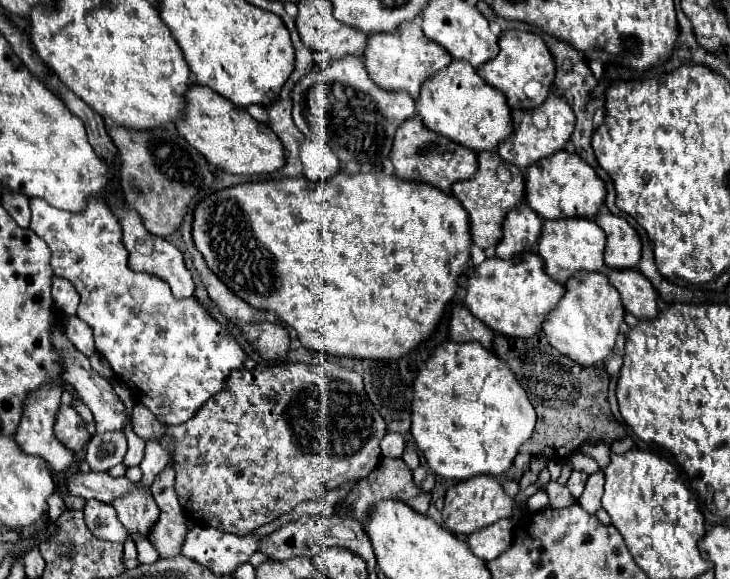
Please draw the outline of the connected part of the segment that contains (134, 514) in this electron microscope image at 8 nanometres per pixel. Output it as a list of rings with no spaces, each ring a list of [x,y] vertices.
[[[134,491],[114,501],[114,509],[118,511],[118,519],[126,527],[128,535],[140,535],[144,539],[148,539],[152,527],[160,517],[160,509],[154,503],[150,491]]]

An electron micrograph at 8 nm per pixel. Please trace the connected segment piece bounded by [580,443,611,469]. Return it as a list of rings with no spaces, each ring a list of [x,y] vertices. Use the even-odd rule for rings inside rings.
[[[597,443],[596,445],[583,445],[580,447],[580,451],[592,457],[602,469],[610,463],[611,449],[605,447],[610,447],[610,445],[602,443]]]

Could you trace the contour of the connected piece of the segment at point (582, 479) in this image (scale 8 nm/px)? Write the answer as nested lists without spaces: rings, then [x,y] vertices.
[[[572,471],[572,475],[570,475],[570,479],[568,479],[568,489],[570,489],[570,493],[574,495],[574,499],[578,499],[582,493],[584,493],[584,485],[586,485],[586,479],[588,479],[588,475],[586,473],[582,473],[582,471]]]

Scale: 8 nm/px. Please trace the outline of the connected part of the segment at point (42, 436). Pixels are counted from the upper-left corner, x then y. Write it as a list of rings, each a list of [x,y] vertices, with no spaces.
[[[44,385],[42,389],[38,389],[38,393],[34,393],[34,397],[26,399],[26,413],[22,415],[22,421],[18,425],[18,431],[14,435],[18,447],[26,453],[26,455],[34,455],[40,457],[48,463],[50,471],[54,475],[60,473],[70,473],[70,469],[76,465],[76,453],[72,449],[66,449],[66,445],[58,443],[56,435],[54,435],[54,423],[60,411],[60,387],[58,385]]]

